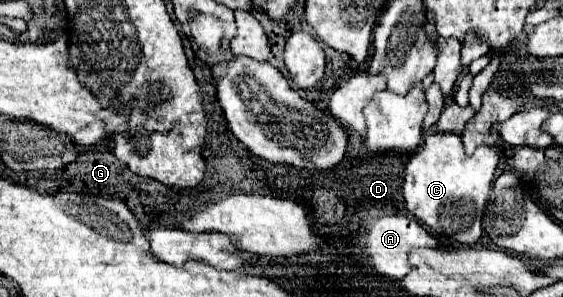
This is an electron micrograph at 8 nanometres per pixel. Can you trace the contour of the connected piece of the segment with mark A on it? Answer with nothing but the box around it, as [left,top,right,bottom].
[368,215,446,279]

